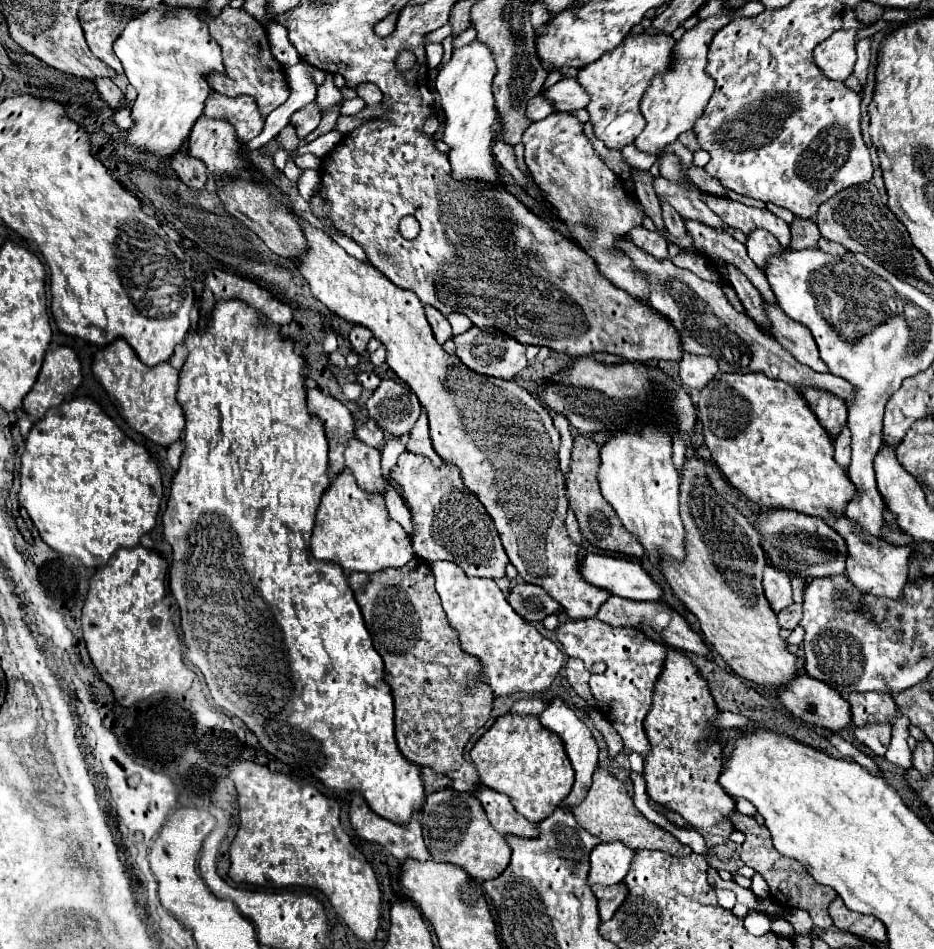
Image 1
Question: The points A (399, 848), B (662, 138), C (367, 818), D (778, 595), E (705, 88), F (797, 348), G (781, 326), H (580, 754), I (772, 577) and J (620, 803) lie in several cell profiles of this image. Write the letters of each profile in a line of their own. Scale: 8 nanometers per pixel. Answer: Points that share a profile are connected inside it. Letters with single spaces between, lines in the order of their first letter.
A C
B E
D I
F G
H
J

